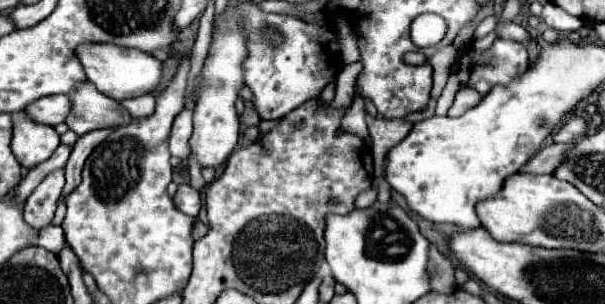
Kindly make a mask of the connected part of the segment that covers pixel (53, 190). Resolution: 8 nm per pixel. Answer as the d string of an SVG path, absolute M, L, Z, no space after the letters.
M55 169L43 179L43 183L31 193L31 197L25 203L23 219L27 225L39 231L51 223L63 185L65 185L65 169Z

